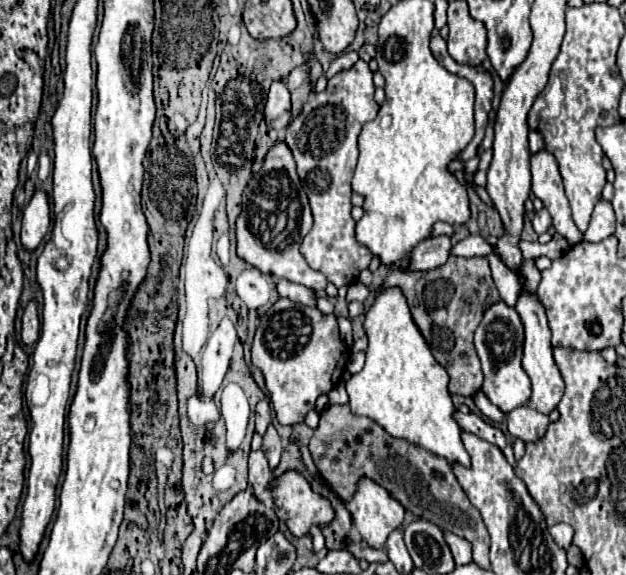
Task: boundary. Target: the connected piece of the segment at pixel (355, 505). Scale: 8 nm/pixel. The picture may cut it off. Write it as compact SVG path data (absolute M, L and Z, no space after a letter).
M367 476L359 478L357 490L347 502L347 510L351 512L353 528L359 538L373 548L385 548L389 532L401 528L405 514L405 508Z

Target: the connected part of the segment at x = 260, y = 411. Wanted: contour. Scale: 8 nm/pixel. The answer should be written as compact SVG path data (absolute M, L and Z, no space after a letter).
M259 400L257 402L257 406L255 406L255 430L259 432L259 434L263 434L265 430L267 430L267 426L269 426L269 422L271 422L271 414L269 414L269 400Z

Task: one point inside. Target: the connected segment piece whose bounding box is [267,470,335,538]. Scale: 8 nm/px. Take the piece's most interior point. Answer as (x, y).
(304, 509)

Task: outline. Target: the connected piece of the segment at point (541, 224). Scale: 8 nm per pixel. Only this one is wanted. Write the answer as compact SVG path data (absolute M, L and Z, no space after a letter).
M541 208L541 210L535 212L535 216L533 216L531 222L533 222L535 232L537 232L537 234L543 234L543 232L547 232L547 228L551 226L551 214L547 212L547 208Z

